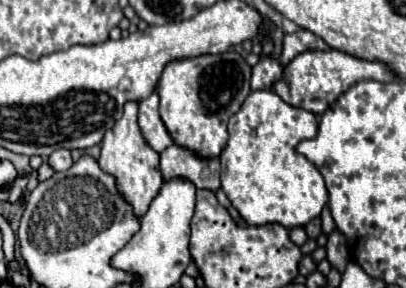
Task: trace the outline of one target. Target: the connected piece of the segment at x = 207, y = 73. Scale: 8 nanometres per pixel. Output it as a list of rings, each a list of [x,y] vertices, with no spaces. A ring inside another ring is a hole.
[[[237,52],[173,60],[167,64],[157,94],[161,98],[159,114],[173,142],[191,150],[199,158],[217,158],[227,144],[227,122],[231,114],[241,108],[243,100],[251,92],[249,82],[251,66]]]

